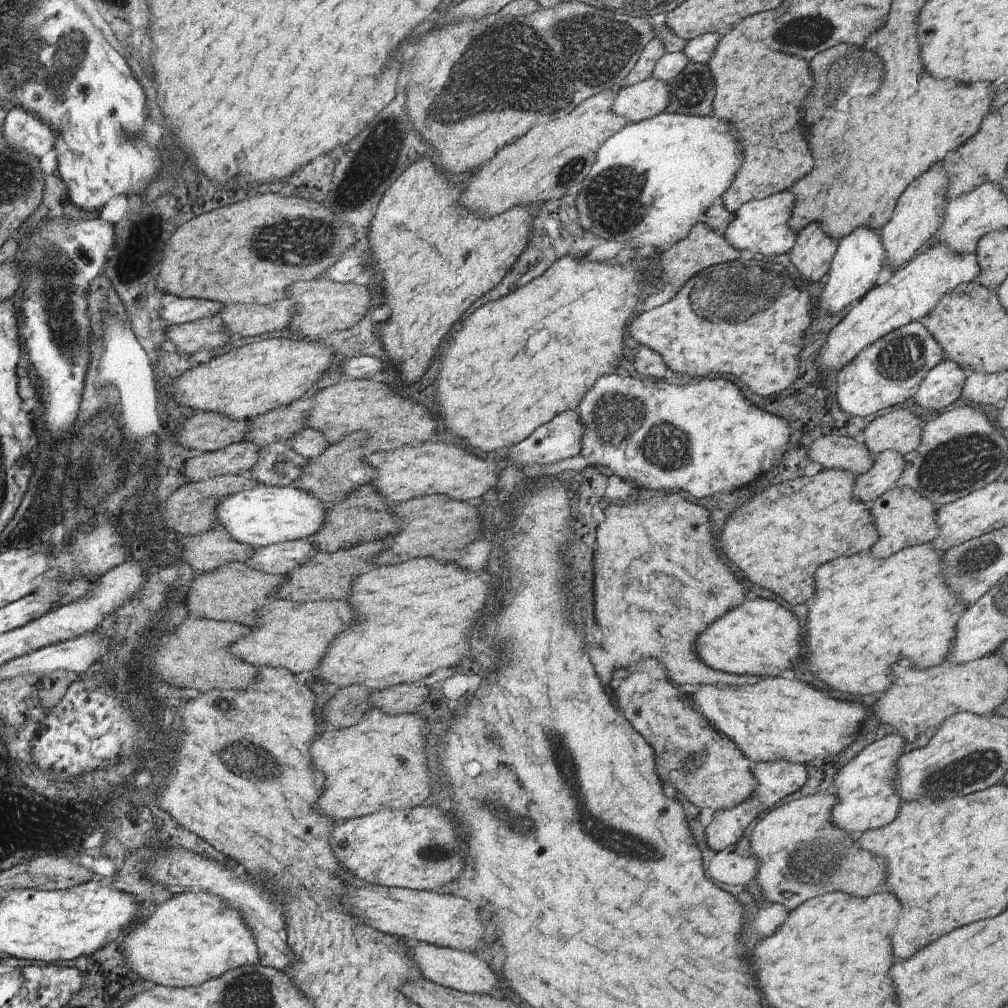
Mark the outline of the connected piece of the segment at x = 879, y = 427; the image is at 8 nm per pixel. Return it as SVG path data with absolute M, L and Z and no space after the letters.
M894 408L892 412L871 421L861 438L876 455L894 449L904 456L920 446L926 423L927 419L909 409Z

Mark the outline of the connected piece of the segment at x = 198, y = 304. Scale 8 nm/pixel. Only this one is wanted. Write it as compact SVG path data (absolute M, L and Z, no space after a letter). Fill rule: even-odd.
M194 297L178 298L174 302L170 302L167 306L160 306L160 316L163 320L167 320L170 326L191 323L200 319L209 319L216 317L217 314L225 307L221 302L211 301L208 299L199 299Z

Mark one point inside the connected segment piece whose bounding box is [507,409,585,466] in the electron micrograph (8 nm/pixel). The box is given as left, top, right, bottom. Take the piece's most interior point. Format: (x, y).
(560, 438)

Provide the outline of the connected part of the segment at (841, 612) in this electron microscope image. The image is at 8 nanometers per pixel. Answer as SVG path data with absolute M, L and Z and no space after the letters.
M925 542L914 546L907 546L888 558L876 558L870 550L850 555L849 557L836 558L816 572L816 598L808 608L808 624L806 624L807 635L803 638L803 658L808 658L808 664L816 666L816 674L826 682L830 688L838 692L850 692L854 694L876 694L885 692L897 679L898 670L904 669L905 664L914 665L917 669L930 668L946 662L949 652L952 650L957 633L957 622L964 614L967 606L959 599L959 596L949 587L945 581L943 556L945 552L937 551L931 542Z

